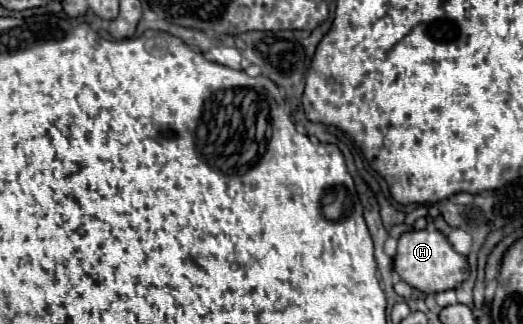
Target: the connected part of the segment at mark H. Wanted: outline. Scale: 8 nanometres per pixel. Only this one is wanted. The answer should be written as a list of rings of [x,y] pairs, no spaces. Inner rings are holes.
[[[433,229],[425,231],[409,231],[399,237],[397,253],[393,257],[393,269],[401,281],[411,285],[421,293],[439,293],[447,289],[459,287],[469,277],[469,265],[463,255],[459,255],[447,241],[447,237]]]

